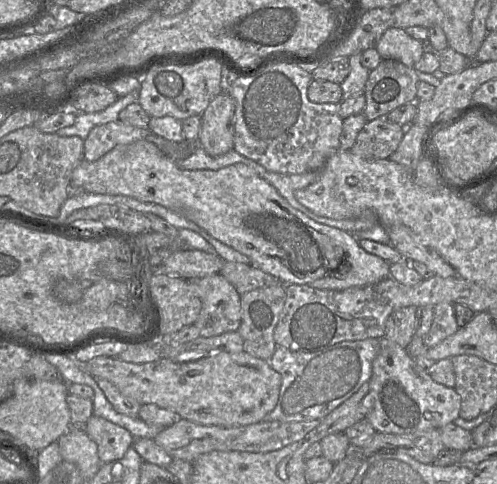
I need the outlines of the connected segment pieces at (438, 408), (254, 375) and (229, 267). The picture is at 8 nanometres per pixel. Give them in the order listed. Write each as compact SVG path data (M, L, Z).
M384 336L380 338L380 350L372 363L369 385L372 403L365 419L377 433L409 434L440 429L460 416L461 399L455 389L433 381L406 349Z
M246 351L216 352L184 363L169 358L132 363L118 357L98 356L84 367L94 378L107 379L140 404L155 404L175 412L181 419L207 426L238 427L264 421L277 404L282 383L269 361Z
M225 262L220 274L243 295L249 291L282 283L251 264Z

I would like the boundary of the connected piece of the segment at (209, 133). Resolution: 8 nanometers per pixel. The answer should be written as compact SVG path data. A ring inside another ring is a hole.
M224 90L209 103L201 114L198 144L208 155L218 157L234 149L235 107L234 99L227 90Z

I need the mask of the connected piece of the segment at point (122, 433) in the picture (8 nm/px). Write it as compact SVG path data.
M95 415L85 423L84 430L96 443L102 464L122 459L135 441L127 429Z

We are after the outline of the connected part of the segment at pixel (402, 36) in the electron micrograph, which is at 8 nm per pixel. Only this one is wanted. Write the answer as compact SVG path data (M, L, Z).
M388 28L375 46L382 59L397 60L408 67L414 65L423 55L423 42L410 37L404 29Z

